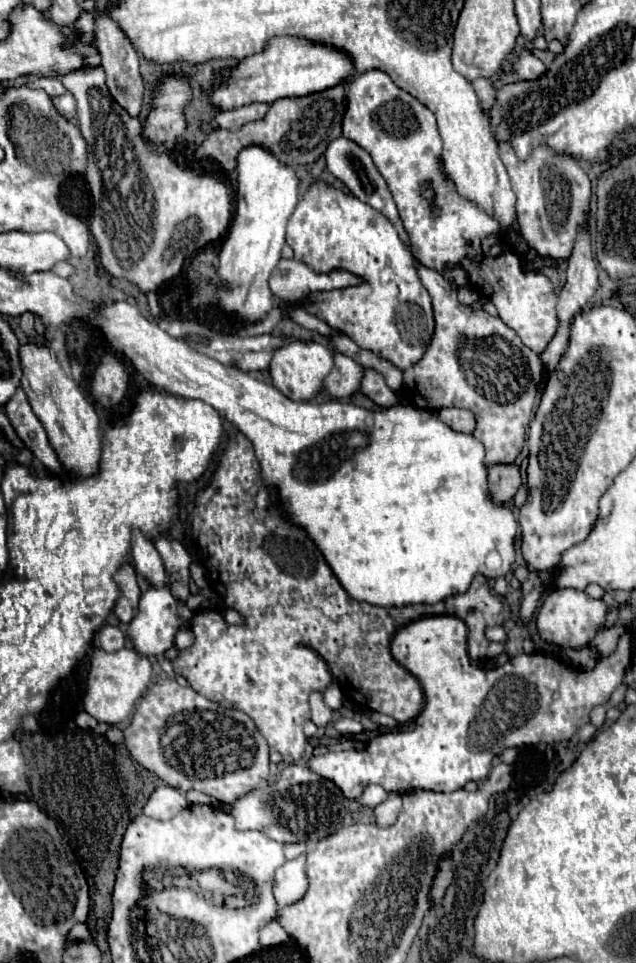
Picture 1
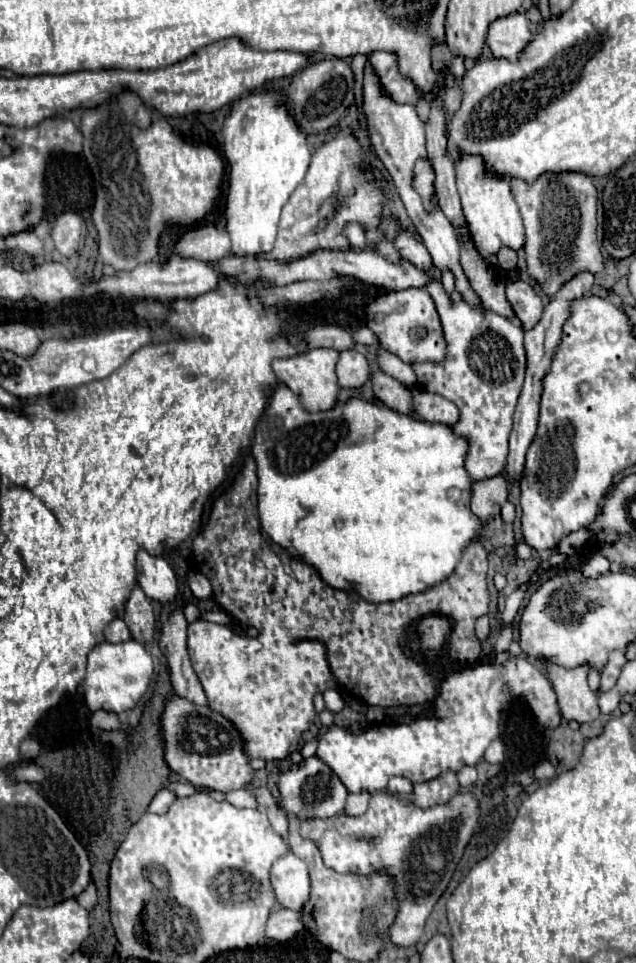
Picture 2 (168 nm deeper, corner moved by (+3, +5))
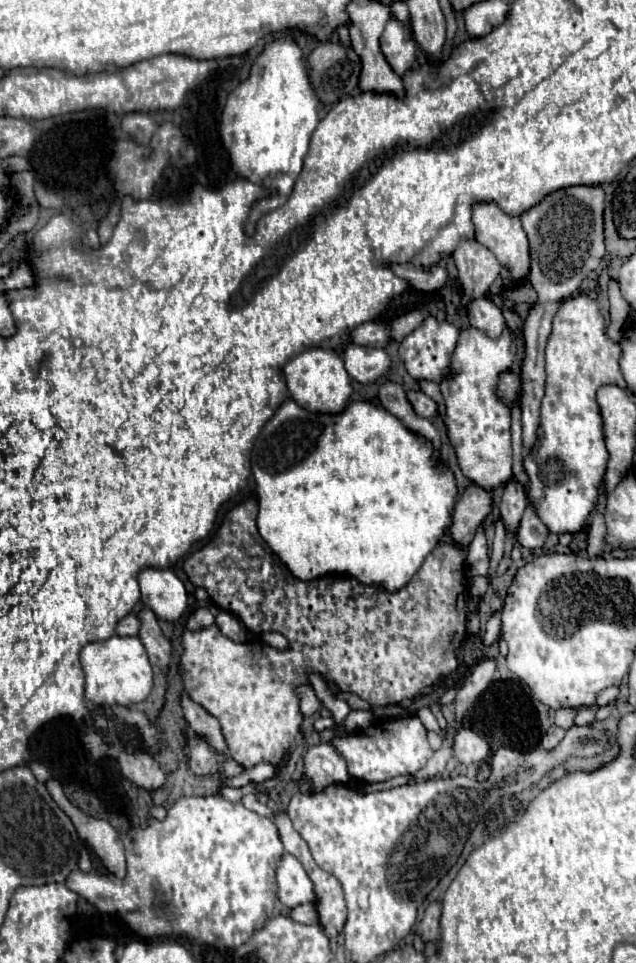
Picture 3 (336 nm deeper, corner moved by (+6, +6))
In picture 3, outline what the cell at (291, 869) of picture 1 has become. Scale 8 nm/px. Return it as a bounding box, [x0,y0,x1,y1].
[276,853,314,907]

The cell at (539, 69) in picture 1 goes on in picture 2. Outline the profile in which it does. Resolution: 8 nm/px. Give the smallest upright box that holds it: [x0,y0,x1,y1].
[487,12,533,58]

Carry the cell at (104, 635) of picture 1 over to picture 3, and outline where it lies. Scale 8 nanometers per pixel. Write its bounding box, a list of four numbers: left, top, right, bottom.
[116,613,140,637]

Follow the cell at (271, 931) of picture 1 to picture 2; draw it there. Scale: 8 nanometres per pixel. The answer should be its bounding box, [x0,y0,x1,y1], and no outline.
[265,908,303,942]

